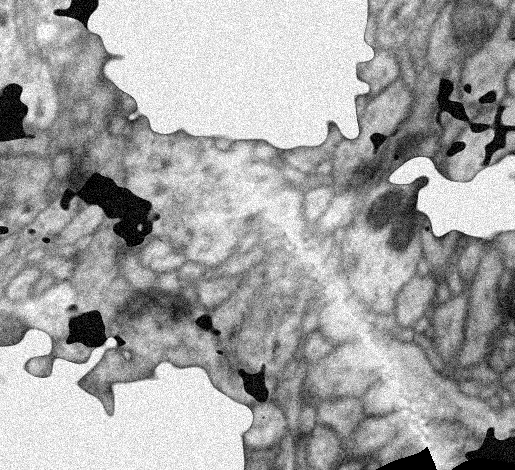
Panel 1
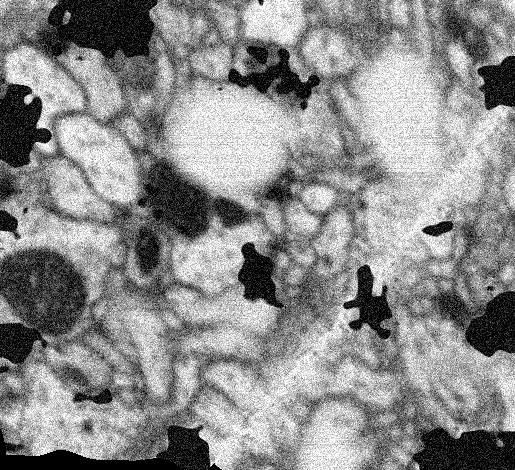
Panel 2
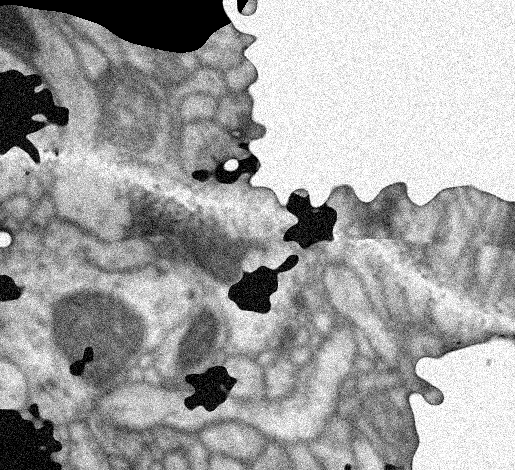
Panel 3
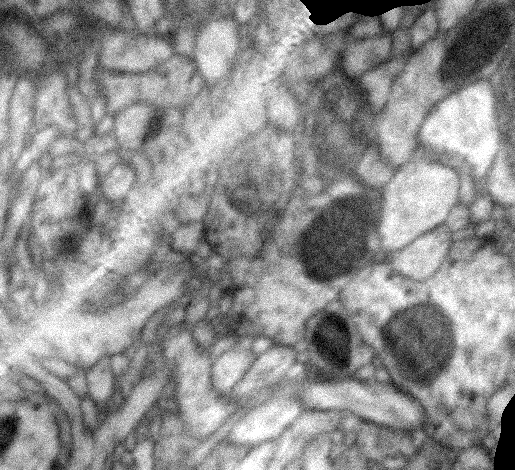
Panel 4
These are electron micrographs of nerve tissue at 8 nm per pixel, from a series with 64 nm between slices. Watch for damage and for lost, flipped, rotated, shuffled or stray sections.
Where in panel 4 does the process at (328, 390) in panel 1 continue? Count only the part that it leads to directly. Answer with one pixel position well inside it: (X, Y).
(265, 422)

